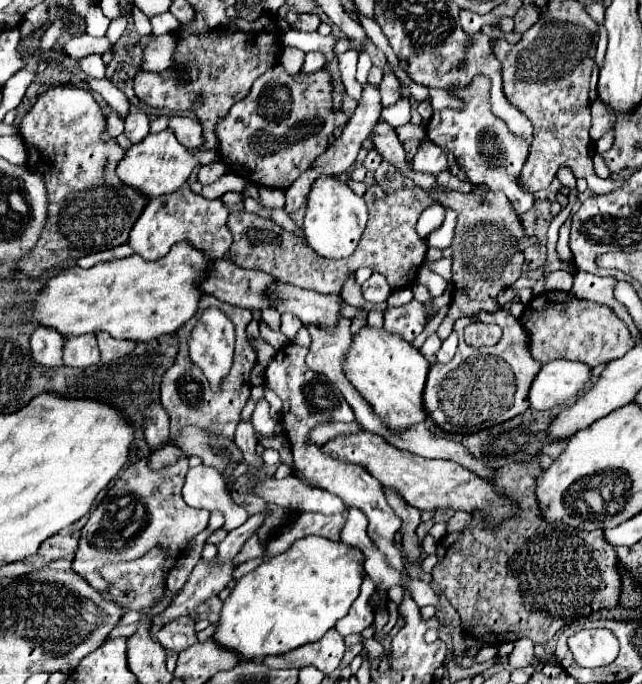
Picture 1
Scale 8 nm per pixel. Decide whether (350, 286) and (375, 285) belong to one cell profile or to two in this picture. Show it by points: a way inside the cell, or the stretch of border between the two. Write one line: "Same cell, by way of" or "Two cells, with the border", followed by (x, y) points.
Two cells, with the border (361, 286), (362, 296), (364, 297), (364, 300), (366, 300), (366, 302), (370, 302), (372, 304), (380, 304), (382, 302), (387, 302)

